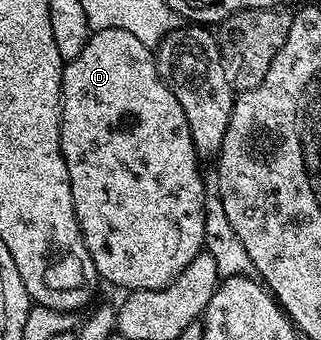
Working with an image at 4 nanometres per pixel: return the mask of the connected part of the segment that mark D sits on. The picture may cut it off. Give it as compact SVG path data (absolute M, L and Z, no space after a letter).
M127 29L93 31L83 46L83 51L64 64L61 73L61 155L65 159L71 181L71 197L81 236L87 245L87 253L91 253L91 261L97 274L104 282L106 279L117 287L125 287L126 292L163 289L171 281L175 281L175 277L179 277L179 273L183 273L183 269L187 269L187 265L191 265L191 261L195 261L195 257L201 254L206 246L205 179L201 176L202 164L197 157L195 141L191 137L183 105L179 105L175 93L171 93L171 89L157 72L154 52L146 43L139 41L139 37L127 33Z

